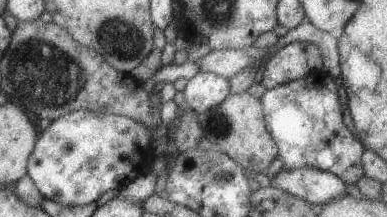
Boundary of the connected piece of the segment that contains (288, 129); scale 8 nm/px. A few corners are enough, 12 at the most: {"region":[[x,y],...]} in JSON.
{"region":[[330,75],[260,100],[283,168],[365,176]]}

